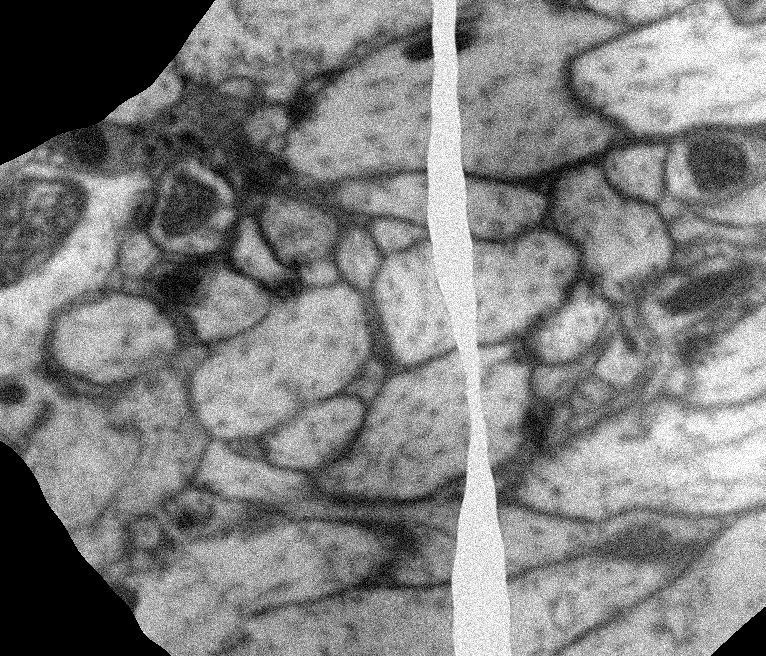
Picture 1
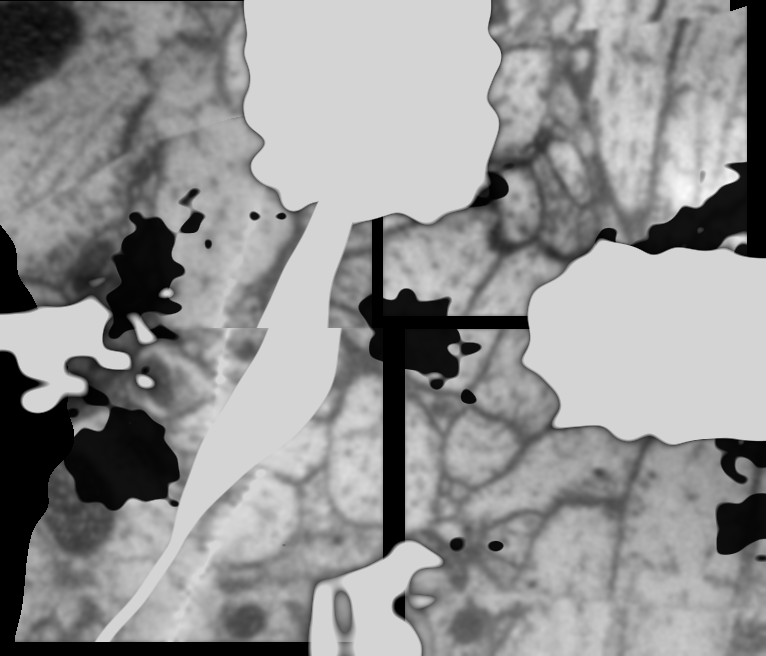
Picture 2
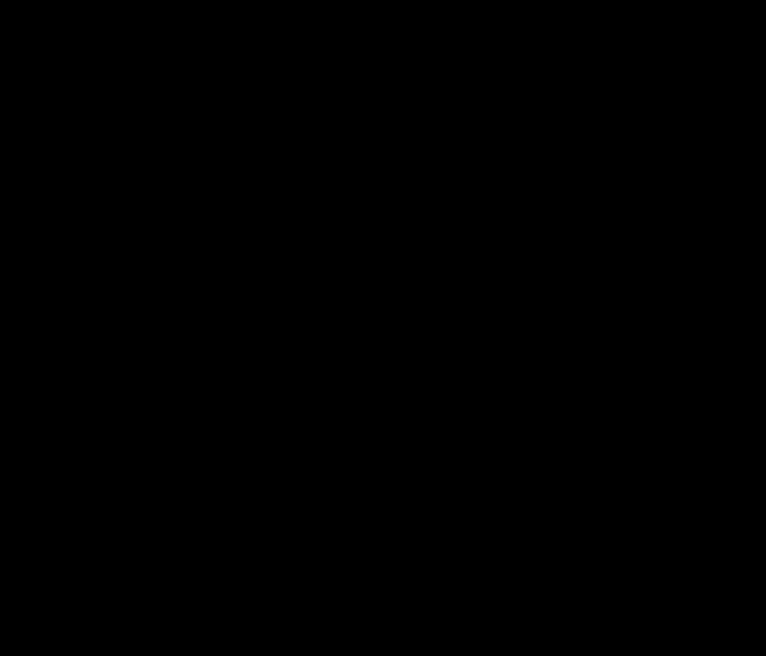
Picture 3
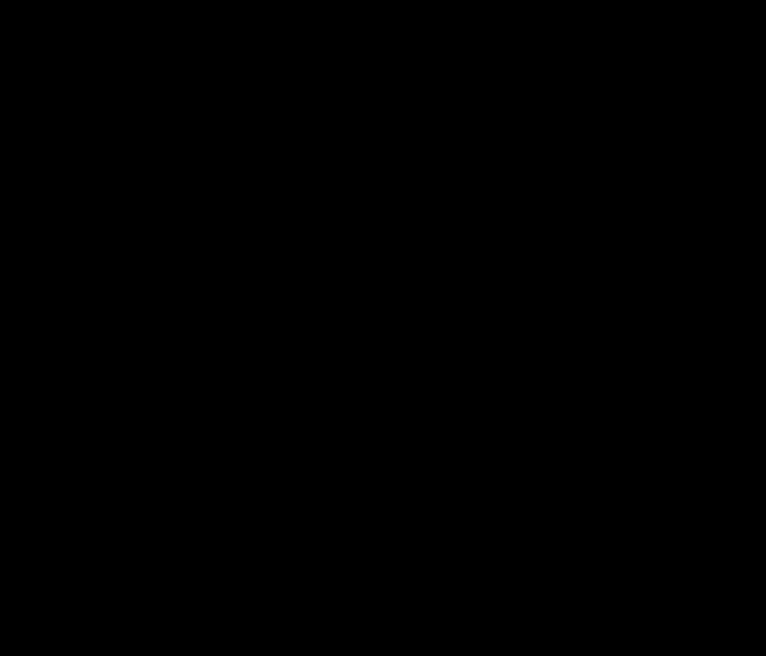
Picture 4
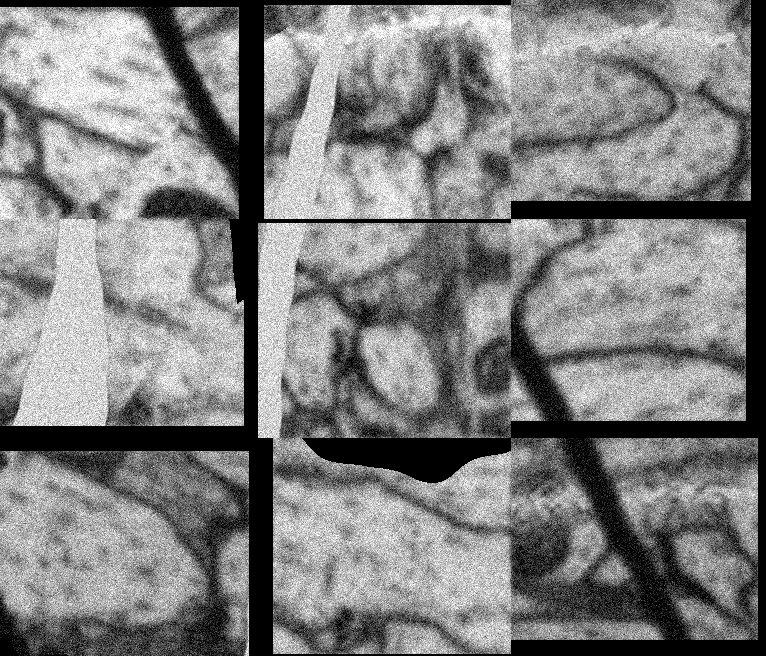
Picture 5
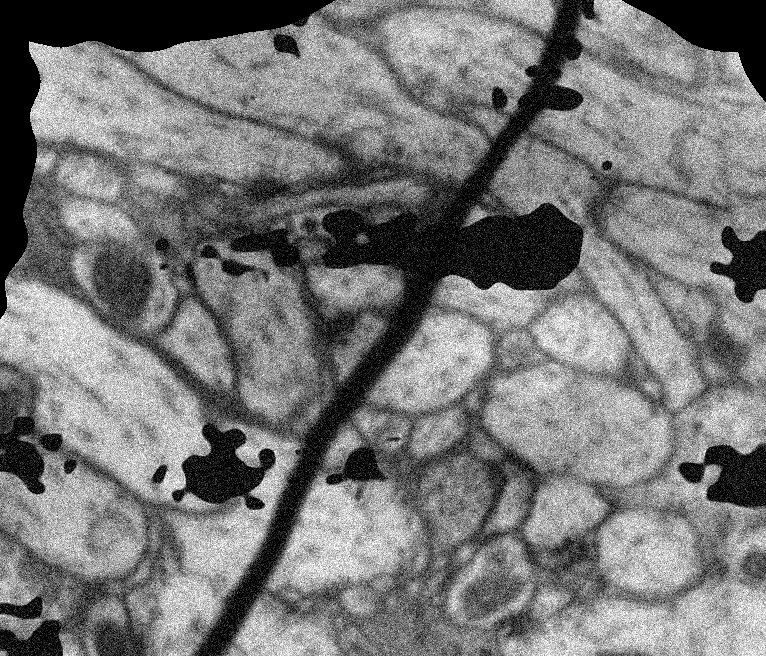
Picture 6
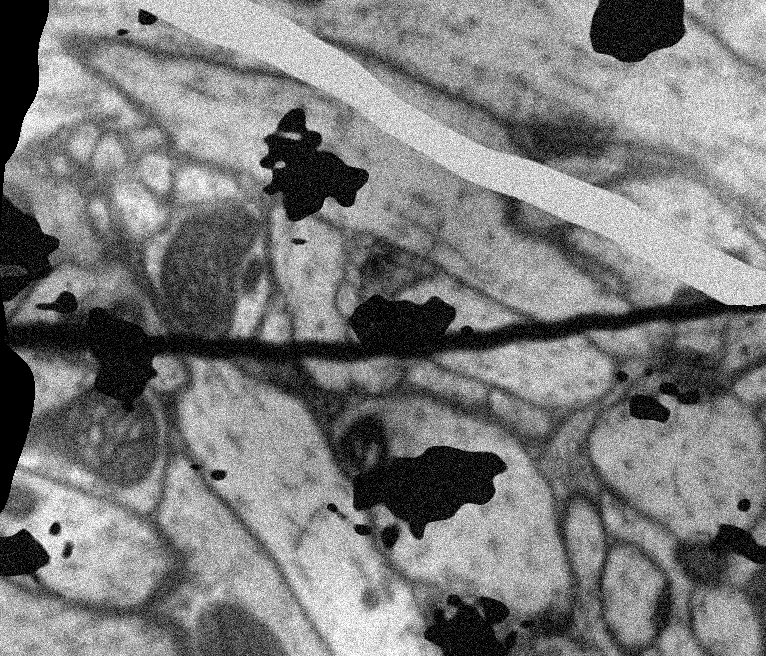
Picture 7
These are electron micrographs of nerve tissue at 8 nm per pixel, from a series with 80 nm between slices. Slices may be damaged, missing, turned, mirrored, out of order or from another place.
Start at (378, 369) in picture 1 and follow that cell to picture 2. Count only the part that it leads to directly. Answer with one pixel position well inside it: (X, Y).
(443, 407)

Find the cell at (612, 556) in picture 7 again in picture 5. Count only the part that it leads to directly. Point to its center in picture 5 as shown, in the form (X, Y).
(311, 340)

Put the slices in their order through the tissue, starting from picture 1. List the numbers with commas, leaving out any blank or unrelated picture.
1, 6, 2, 5, 7

